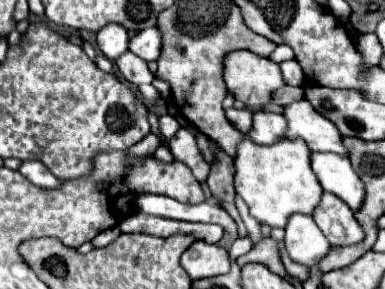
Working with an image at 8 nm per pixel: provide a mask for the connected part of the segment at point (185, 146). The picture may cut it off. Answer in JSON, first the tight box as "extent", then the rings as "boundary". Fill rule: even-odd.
{"extent":[166,127,210,179],"boundary":[[[182,127],[172,139],[166,141],[166,145],[168,145],[168,149],[172,151],[172,155],[174,155],[176,161],[186,163],[186,165],[194,171],[194,177],[196,177],[196,179],[204,179],[204,177],[208,175],[208,169],[210,169],[210,167],[208,167],[208,163],[204,161],[202,153],[200,153],[198,147],[196,147],[192,129]]]}

